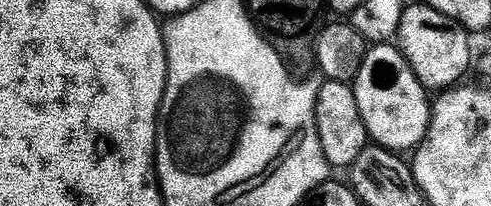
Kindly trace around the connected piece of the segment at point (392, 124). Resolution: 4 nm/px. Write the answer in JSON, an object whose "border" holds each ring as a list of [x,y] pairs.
{"border":[[[371,44],[360,71],[352,82],[356,107],[364,119],[369,140],[391,151],[413,151],[426,139],[430,131],[432,101],[428,90],[416,79],[412,67],[404,59],[397,44]]]}

